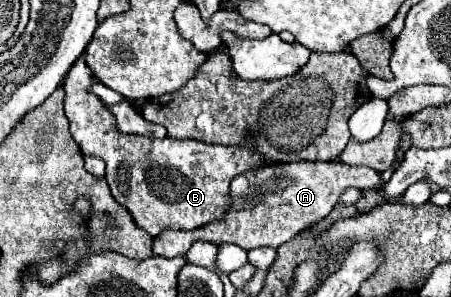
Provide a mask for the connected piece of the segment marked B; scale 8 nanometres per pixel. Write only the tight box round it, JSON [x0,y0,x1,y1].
[64,54,264,236]

